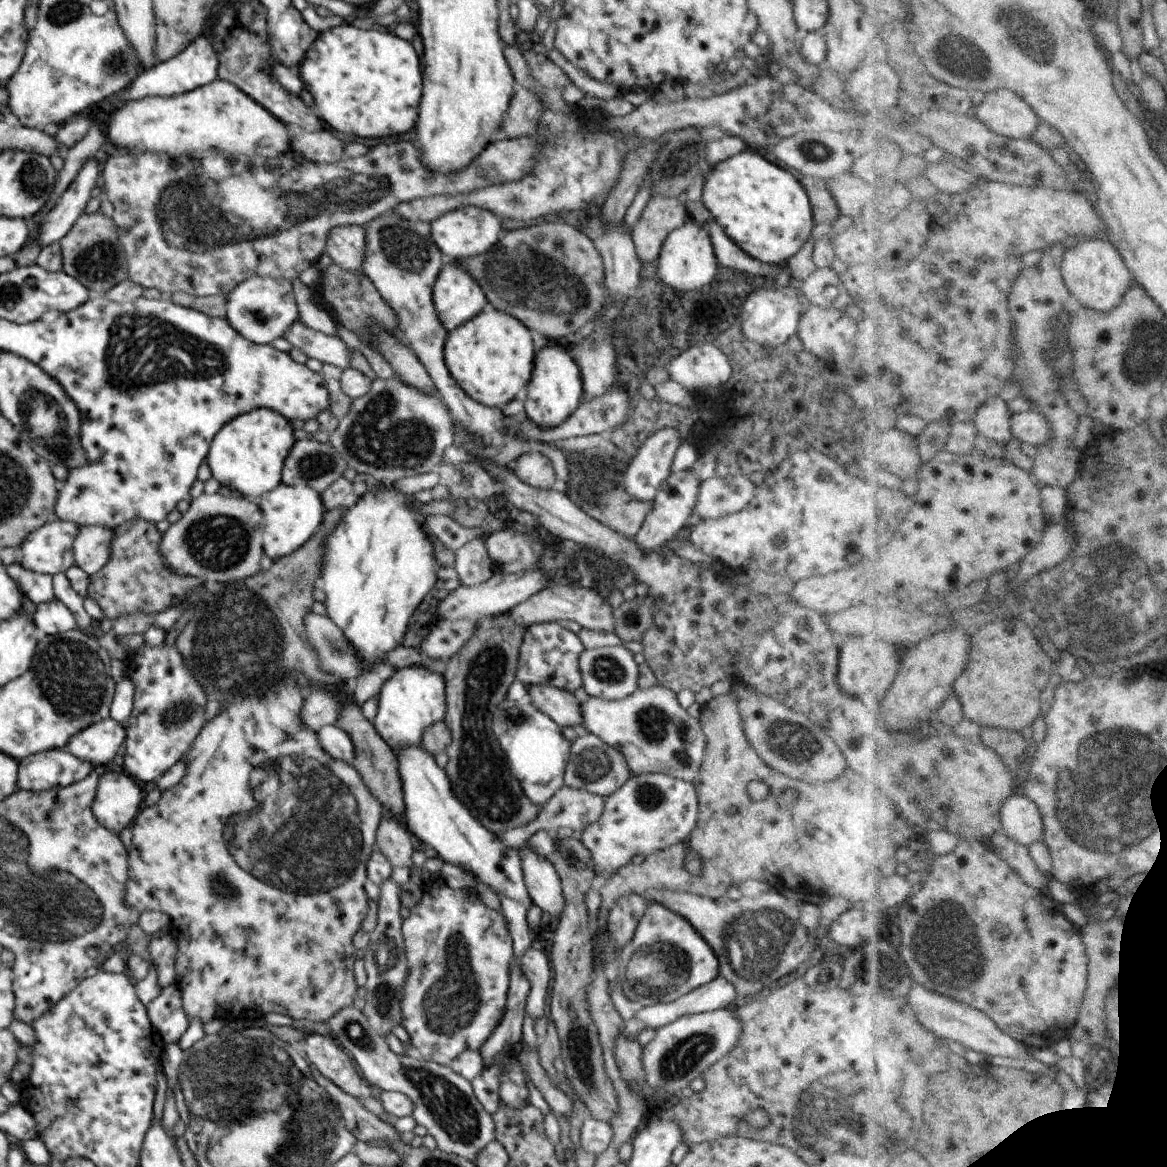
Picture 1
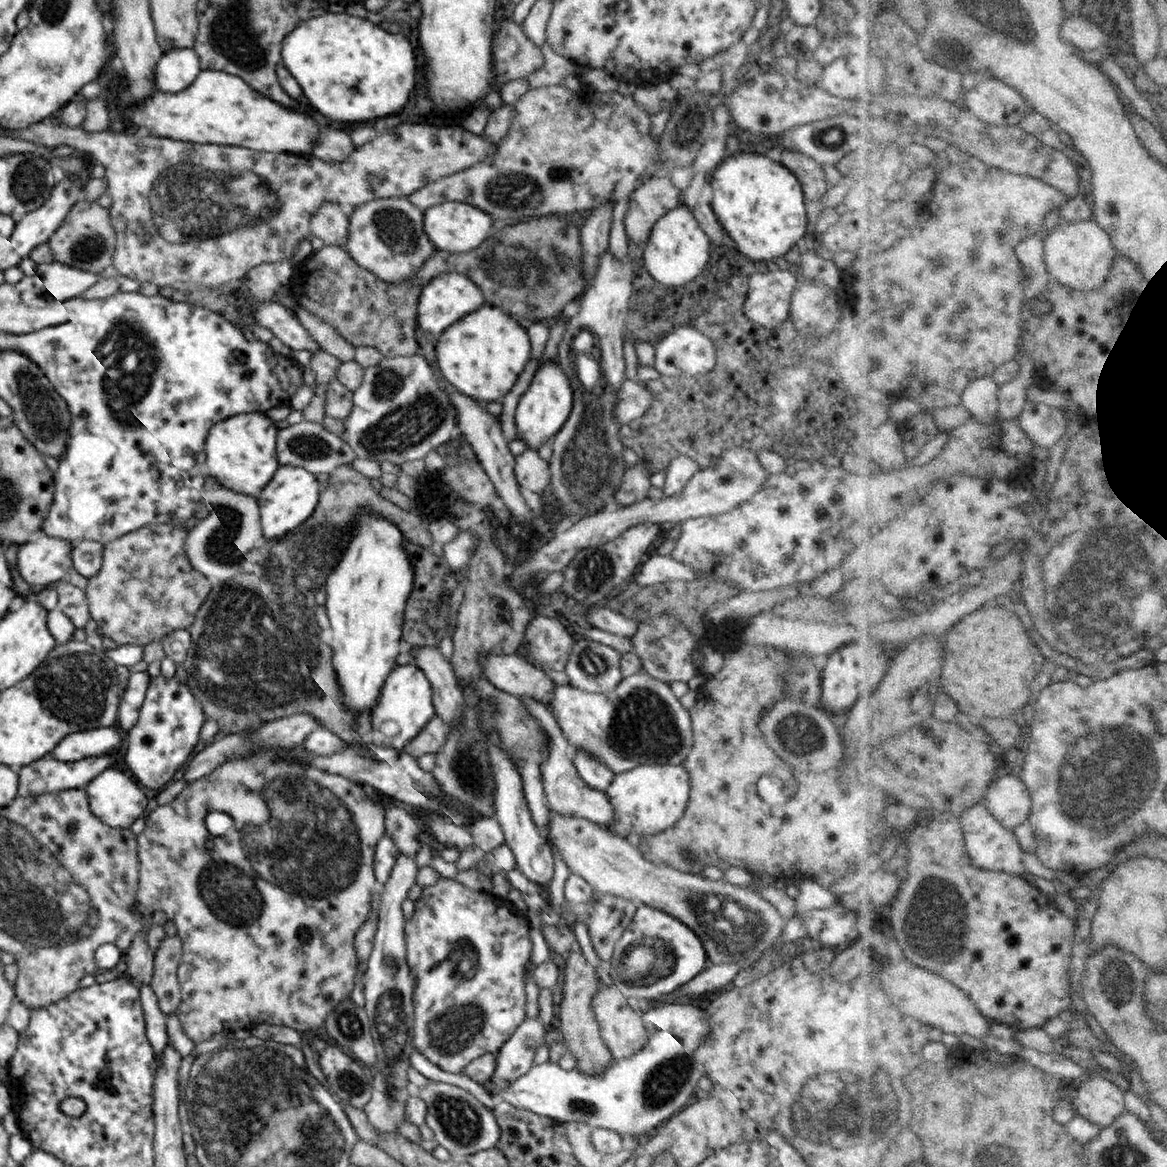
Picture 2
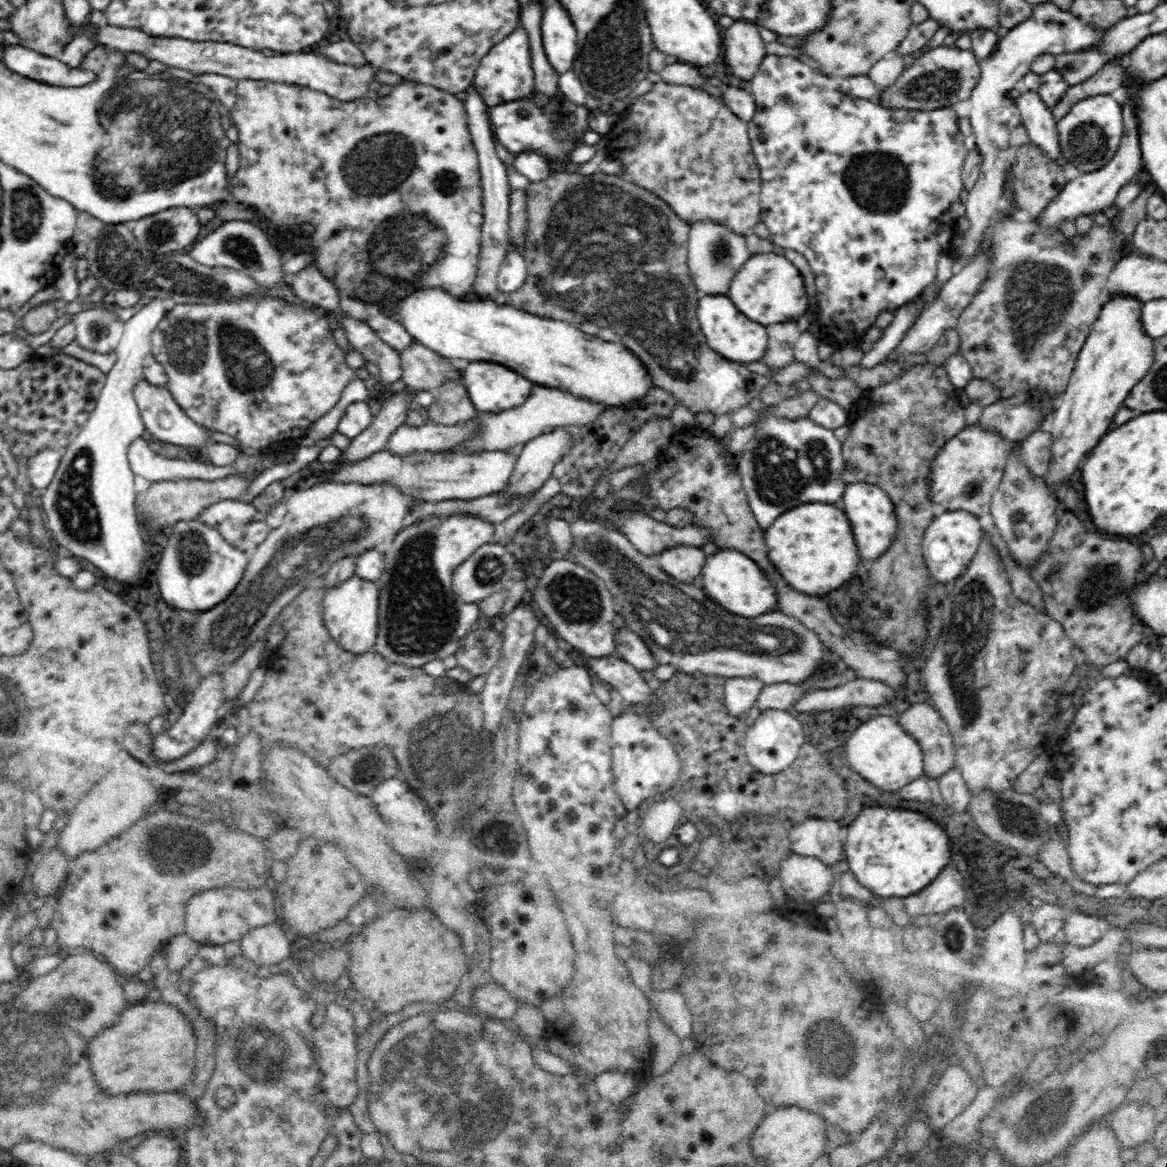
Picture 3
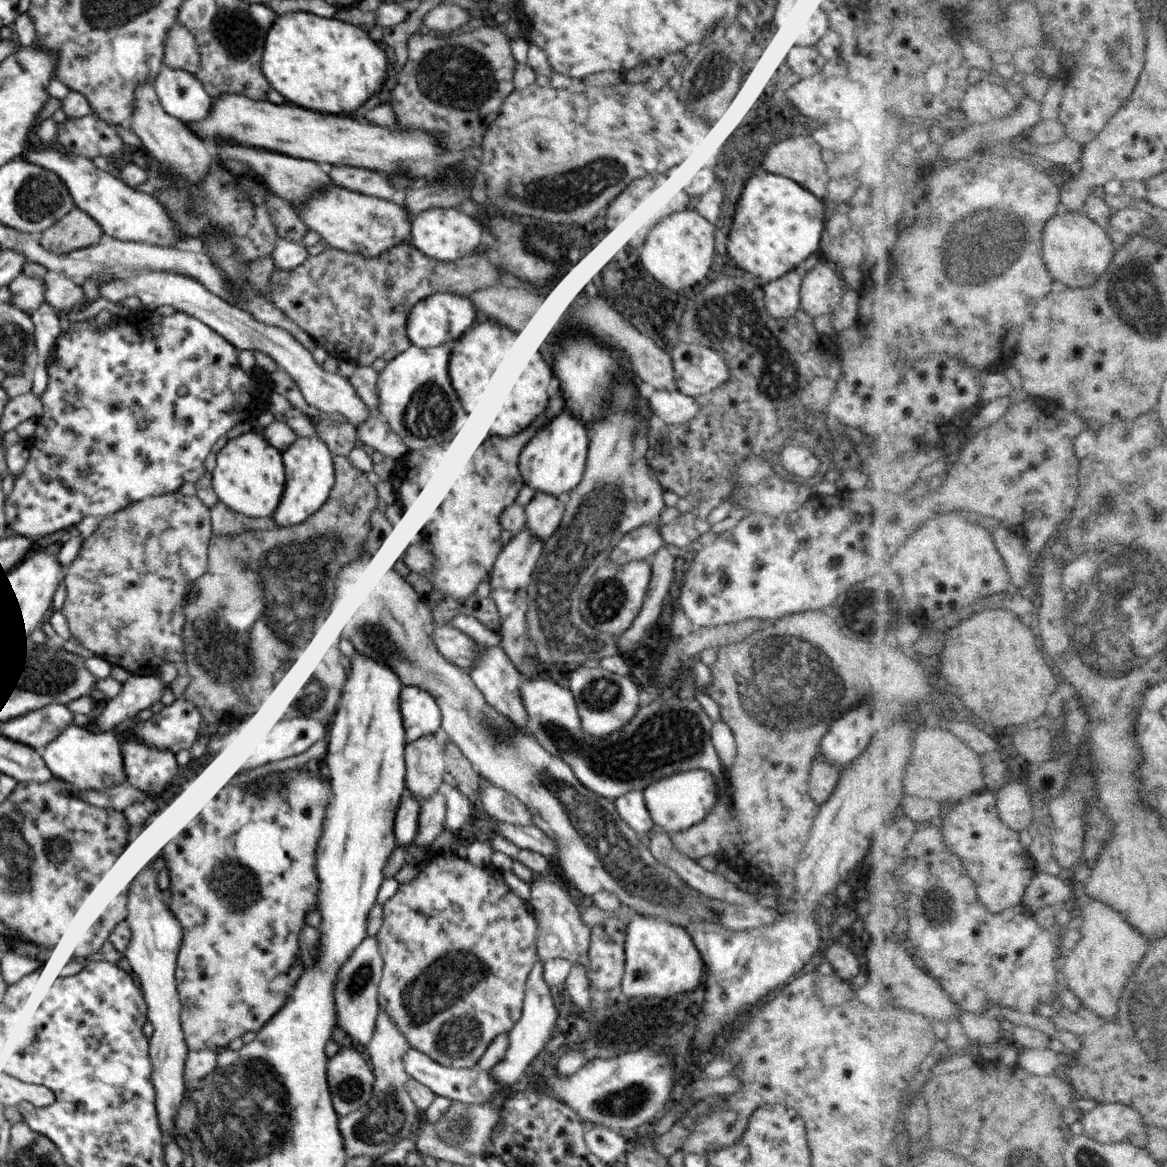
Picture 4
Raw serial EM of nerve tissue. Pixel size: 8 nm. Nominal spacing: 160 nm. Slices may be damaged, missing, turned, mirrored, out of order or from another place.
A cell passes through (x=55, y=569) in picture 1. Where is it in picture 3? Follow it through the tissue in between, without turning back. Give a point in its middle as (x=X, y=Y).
(x=743, y=52)

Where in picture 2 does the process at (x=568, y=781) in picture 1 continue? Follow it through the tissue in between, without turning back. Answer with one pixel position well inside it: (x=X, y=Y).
(x=595, y=773)

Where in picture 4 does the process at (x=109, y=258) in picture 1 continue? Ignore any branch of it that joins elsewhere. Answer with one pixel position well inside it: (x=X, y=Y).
(x=78, y=230)

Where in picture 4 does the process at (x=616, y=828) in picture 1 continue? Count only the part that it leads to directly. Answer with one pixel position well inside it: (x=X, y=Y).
(x=677, y=803)

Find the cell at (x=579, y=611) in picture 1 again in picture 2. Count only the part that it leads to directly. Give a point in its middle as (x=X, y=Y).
(x=601, y=616)

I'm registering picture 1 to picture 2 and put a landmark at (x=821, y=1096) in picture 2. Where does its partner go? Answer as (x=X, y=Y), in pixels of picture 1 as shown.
(x=828, y=1105)

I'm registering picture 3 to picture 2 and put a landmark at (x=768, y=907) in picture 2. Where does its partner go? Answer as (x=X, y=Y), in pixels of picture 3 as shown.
(x=215, y=691)

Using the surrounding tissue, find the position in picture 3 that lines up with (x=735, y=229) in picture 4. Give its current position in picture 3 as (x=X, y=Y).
(x=898, y=810)

